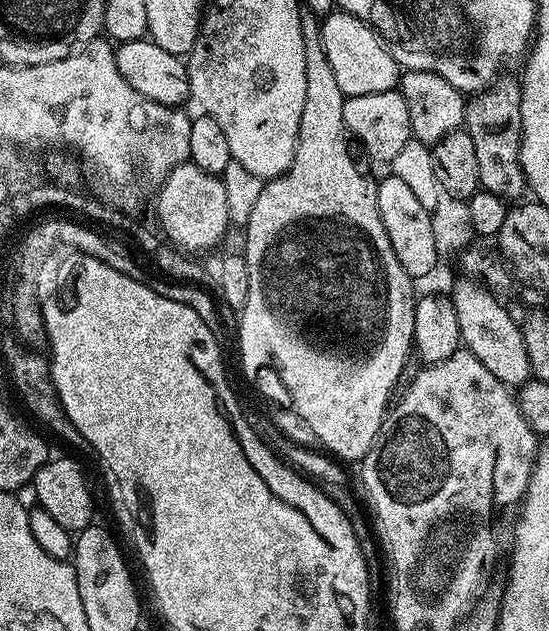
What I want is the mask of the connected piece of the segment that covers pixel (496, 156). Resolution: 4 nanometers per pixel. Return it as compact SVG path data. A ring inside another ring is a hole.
M495 83L482 93L473 94L466 102L464 132L476 146L476 167L480 167L479 186L507 203L518 203L527 196L526 176L520 163L522 90L517 84Z

